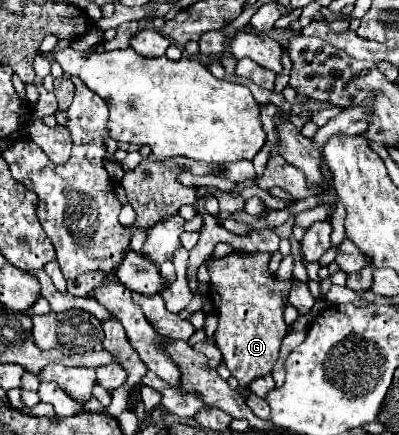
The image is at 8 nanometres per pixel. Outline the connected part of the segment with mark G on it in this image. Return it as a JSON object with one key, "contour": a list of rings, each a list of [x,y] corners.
{"contour":[[[232,252],[206,262],[210,272],[210,298],[214,308],[218,308],[220,320],[214,338],[222,350],[226,368],[242,388],[272,370],[280,342],[288,332],[282,312],[288,302],[292,280],[280,282],[274,274],[270,274],[270,256],[272,254],[268,252]]]}

